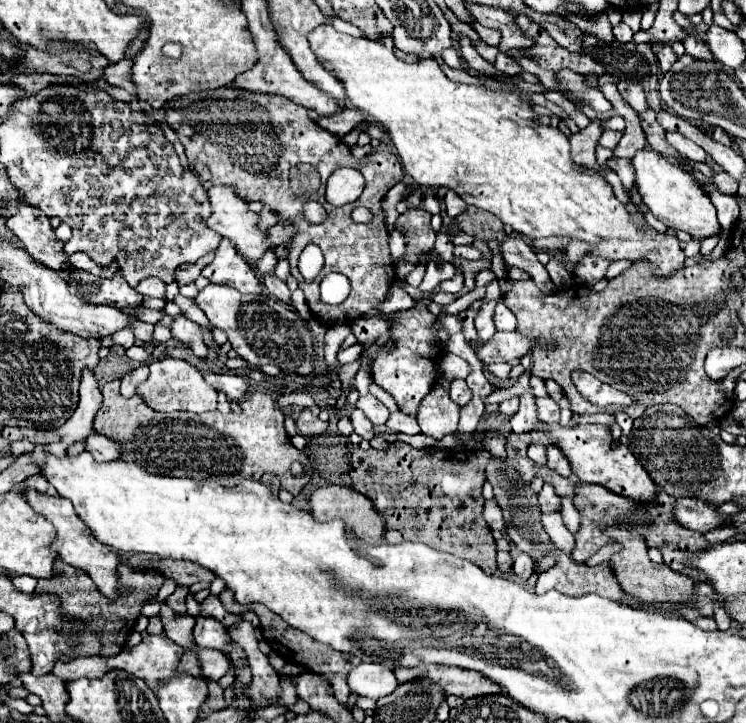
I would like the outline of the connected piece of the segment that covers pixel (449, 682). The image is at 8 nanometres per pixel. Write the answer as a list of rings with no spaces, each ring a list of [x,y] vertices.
[[[423,664],[417,668],[395,668],[395,674],[399,684],[409,682],[409,678],[419,678],[421,674],[425,674],[427,678],[431,678],[431,682],[437,682],[441,688],[445,688],[447,694],[455,694],[465,700],[487,694],[503,694],[503,688],[493,680],[485,678],[483,674],[455,666]]]

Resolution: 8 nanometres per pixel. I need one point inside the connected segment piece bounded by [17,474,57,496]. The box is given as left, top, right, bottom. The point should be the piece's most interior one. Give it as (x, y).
(35, 482)

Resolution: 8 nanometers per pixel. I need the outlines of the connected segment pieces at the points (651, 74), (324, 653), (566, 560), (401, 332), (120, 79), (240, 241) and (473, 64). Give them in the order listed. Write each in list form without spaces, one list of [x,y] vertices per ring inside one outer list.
[[[587,34],[585,36],[585,54],[589,54],[595,62],[599,62],[607,74],[613,74],[619,72],[619,78],[625,78],[625,80],[633,80],[633,82],[641,82],[641,86],[645,86],[645,94],[647,94],[647,102],[653,110],[659,110],[661,108],[661,98],[659,98],[659,90],[657,90],[657,84],[659,84],[659,66],[657,66],[657,58],[655,58],[655,52],[651,48],[651,44],[633,44],[633,42],[627,42],[627,44],[621,44],[621,42],[611,42],[611,44],[605,44],[605,42],[599,42],[595,36]]]
[[[229,588],[223,590],[223,606],[227,612],[231,614],[243,614],[243,612],[255,612],[261,620],[261,634],[265,638],[265,642],[275,650],[279,652],[287,662],[293,662],[293,664],[299,664],[301,668],[309,670],[309,672],[319,672],[323,676],[327,676],[333,684],[333,690],[335,690],[335,696],[339,698],[341,704],[347,702],[347,696],[349,696],[349,686],[347,686],[347,674],[361,662],[357,656],[353,654],[343,654],[343,652],[337,652],[337,650],[331,650],[331,646],[327,644],[321,644],[317,640],[313,640],[311,636],[305,636],[301,630],[295,630],[291,628],[287,622],[283,622],[283,618],[279,618],[277,614],[273,614],[271,610],[267,610],[265,606],[261,604],[249,604],[249,606],[241,606],[239,602],[235,602],[233,598],[233,592]]]
[[[551,550],[551,556],[555,556],[559,564],[539,574],[535,594],[557,590],[567,596],[585,596],[595,592],[607,600],[625,600],[625,592],[621,590],[613,574],[611,562],[603,562],[596,566],[575,564],[571,556],[559,550]]]
[[[417,304],[413,310],[407,312],[395,312],[385,316],[391,322],[391,338],[395,342],[393,350],[381,348],[377,354],[371,374],[375,384],[379,384],[383,390],[387,390],[395,402],[399,404],[401,412],[407,416],[415,416],[419,410],[421,400],[429,394],[433,388],[433,382],[439,378],[439,360],[441,360],[441,350],[431,344],[431,326],[435,322],[433,314],[421,304]]]
[[[121,60],[119,64],[109,64],[109,66],[105,68],[103,78],[105,78],[111,86],[125,88],[125,90],[129,90],[131,94],[137,92],[135,82],[133,82],[133,78],[131,78],[131,60]]]
[[[211,186],[207,190],[207,194],[209,194],[211,206],[213,206],[213,214],[209,218],[209,228],[213,228],[223,238],[233,240],[237,244],[237,252],[239,254],[243,254],[247,260],[261,260],[267,250],[275,250],[277,248],[275,244],[271,244],[267,240],[267,232],[257,226],[259,214],[249,210],[247,202],[231,186]]]
[[[459,34],[459,45],[461,47],[461,54],[463,59],[466,61],[469,67],[474,68],[481,74],[485,74],[487,76],[491,74],[496,74],[497,70],[493,66],[493,64],[484,60],[475,50],[475,48],[471,45],[470,39],[464,35]]]

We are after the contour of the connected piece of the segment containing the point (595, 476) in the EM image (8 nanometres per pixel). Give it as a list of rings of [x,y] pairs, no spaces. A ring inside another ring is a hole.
[[[537,422],[537,428],[559,438],[557,446],[567,454],[571,468],[573,468],[573,474],[577,474],[581,478],[581,482],[599,484],[607,490],[613,490],[619,496],[635,500],[637,504],[649,504],[649,502],[653,504],[655,502],[659,488],[649,478],[647,470],[631,454],[631,450],[625,444],[619,444],[619,440],[615,440],[611,436],[607,426],[603,426],[603,424],[581,424],[575,428],[567,428],[567,426],[545,426],[545,424]]]

